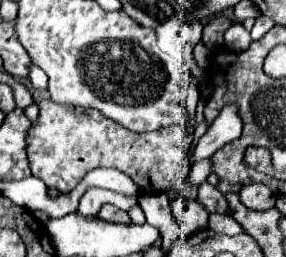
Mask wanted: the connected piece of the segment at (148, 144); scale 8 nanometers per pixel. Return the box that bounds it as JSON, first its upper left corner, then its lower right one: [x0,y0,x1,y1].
[27,100,193,194]

